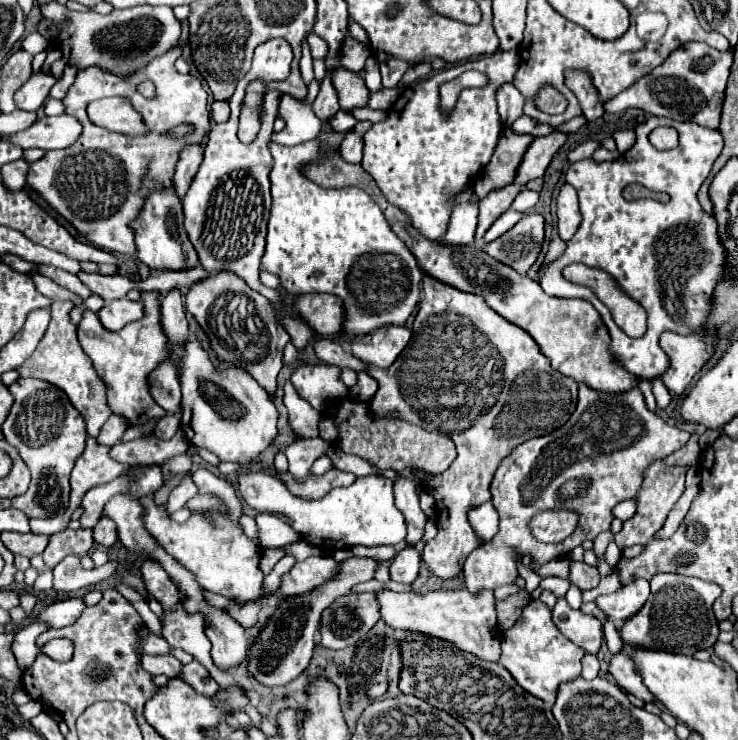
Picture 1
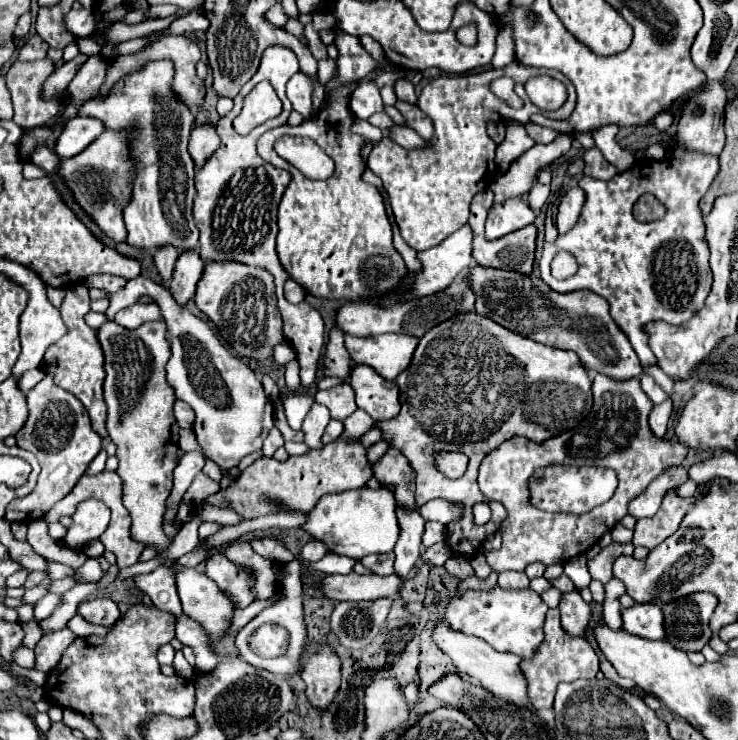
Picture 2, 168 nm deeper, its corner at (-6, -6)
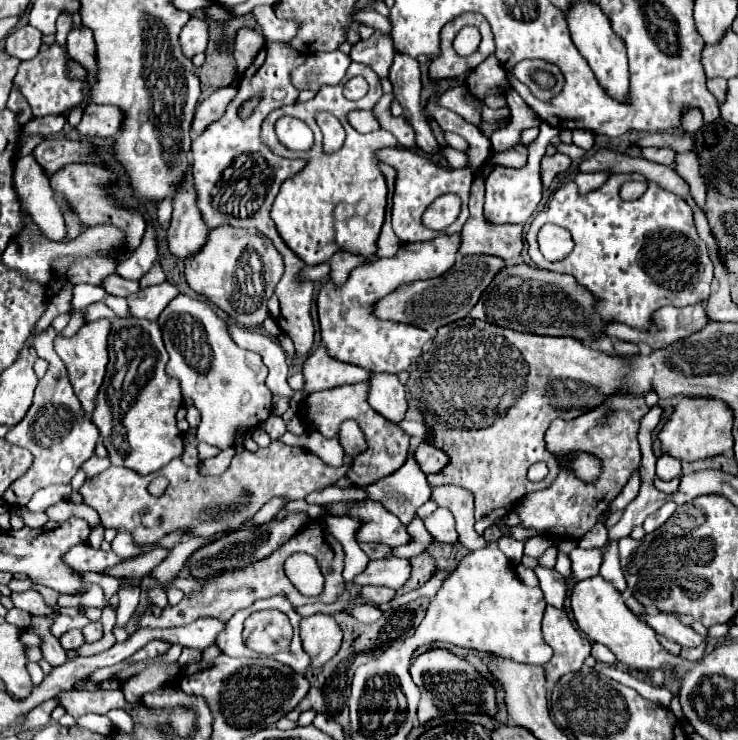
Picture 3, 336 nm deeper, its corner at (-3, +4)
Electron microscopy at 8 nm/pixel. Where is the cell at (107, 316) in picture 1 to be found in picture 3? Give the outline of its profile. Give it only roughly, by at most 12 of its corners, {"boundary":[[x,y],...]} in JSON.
{"boundary":[[170,282],[142,288],[128,298],[134,318],[158,320],[180,292]]}

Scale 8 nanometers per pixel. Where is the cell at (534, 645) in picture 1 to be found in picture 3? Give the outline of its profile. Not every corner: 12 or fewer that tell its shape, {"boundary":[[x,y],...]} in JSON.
{"boundary":[[546,606],[542,634],[554,648],[550,682],[580,670],[590,640],[562,608]]}

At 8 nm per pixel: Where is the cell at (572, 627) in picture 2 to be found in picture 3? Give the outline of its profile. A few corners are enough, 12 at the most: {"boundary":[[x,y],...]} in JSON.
{"boundary":[[544,566],[534,568],[544,600],[564,606],[564,578]]}

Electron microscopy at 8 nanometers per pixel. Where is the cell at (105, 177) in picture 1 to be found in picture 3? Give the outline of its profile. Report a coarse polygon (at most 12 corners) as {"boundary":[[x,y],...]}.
{"boundary":[[192,16],[180,44],[188,58],[204,52],[208,22]]}

